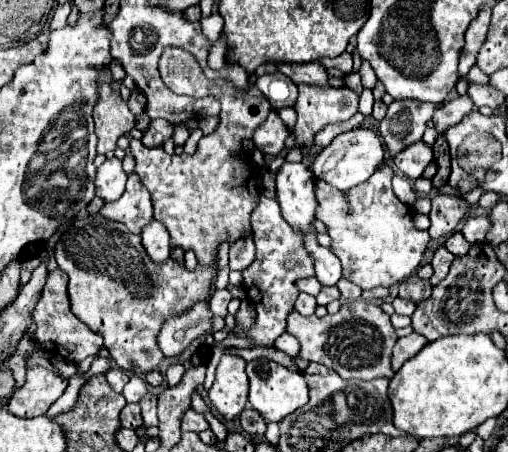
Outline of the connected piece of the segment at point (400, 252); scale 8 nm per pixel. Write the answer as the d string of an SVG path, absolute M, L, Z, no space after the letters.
M382 164L372 178L348 192L340 192L324 180L316 182L316 218L328 226L332 252L342 262L342 276L362 290L378 286L390 288L402 282L418 268L430 240L428 232L414 228L410 208L392 192L392 176L392 166Z

